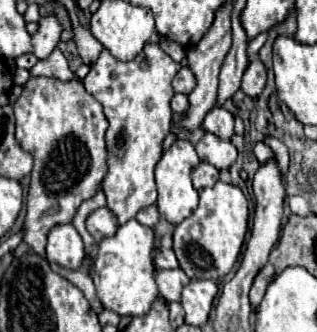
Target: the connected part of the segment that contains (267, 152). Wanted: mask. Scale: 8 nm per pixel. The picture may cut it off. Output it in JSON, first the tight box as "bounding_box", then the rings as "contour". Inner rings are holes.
{"bounding_box":[254,142,274,164],"contour":[[[258,142],[254,146],[254,154],[256,154],[256,158],[258,158],[260,164],[266,164],[266,162],[274,160],[274,150],[268,144],[262,144],[262,142]]]}

